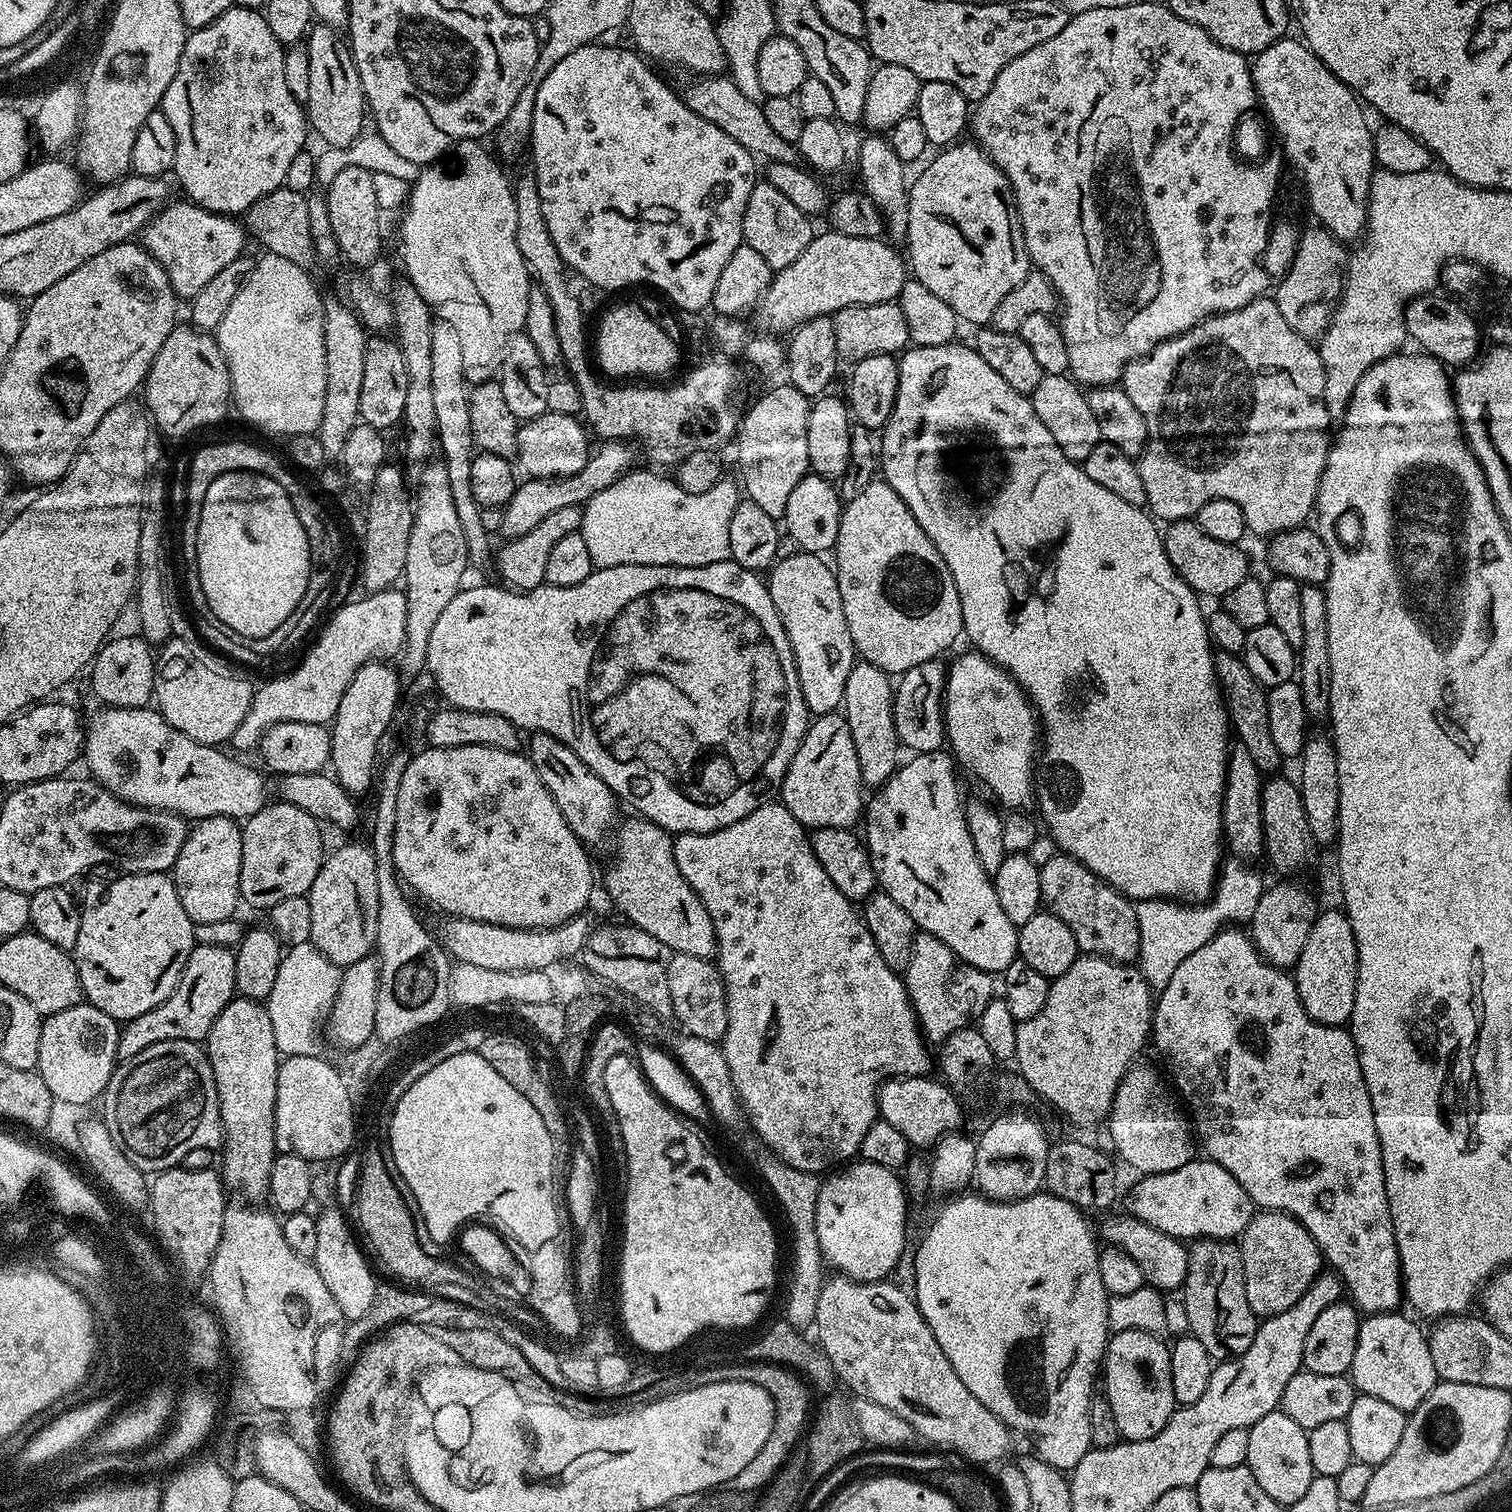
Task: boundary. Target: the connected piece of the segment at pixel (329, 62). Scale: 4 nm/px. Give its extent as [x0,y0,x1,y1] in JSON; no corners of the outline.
[306,23,366,147]

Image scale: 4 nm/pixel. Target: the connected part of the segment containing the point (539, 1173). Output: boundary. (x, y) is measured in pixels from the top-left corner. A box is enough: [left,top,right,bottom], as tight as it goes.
[386,1051,562,1250]

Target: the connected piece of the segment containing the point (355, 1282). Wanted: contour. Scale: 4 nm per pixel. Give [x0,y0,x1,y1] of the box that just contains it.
[314,1206,378,1322]

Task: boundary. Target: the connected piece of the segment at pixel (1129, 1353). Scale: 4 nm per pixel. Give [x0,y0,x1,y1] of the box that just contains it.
[1102,1330,1178,1441]

